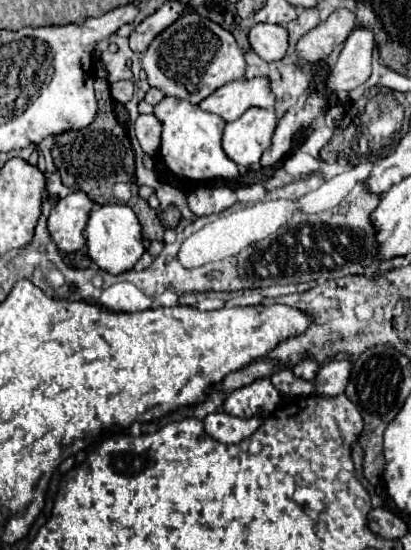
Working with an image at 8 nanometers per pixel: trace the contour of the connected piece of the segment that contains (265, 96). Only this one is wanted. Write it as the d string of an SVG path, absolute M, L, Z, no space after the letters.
M267 77L231 81L227 85L219 87L215 93L211 93L207 99L203 99L199 103L199 107L203 111L223 117L225 121L239 119L251 107L273 109L275 95L273 95L269 83L271 81Z

